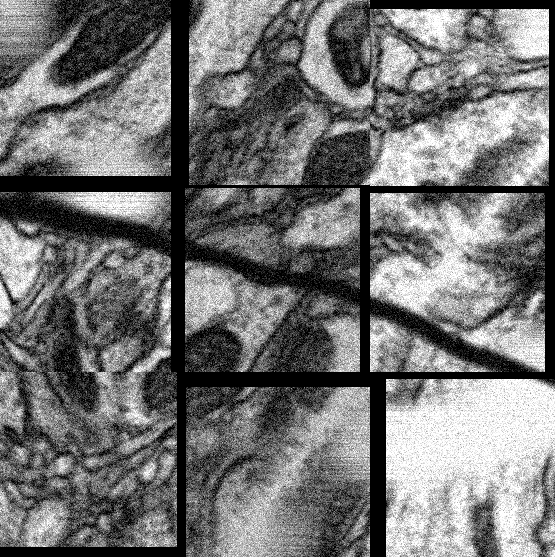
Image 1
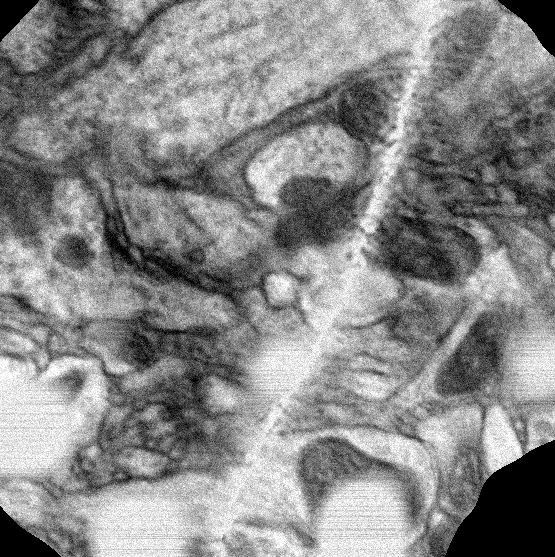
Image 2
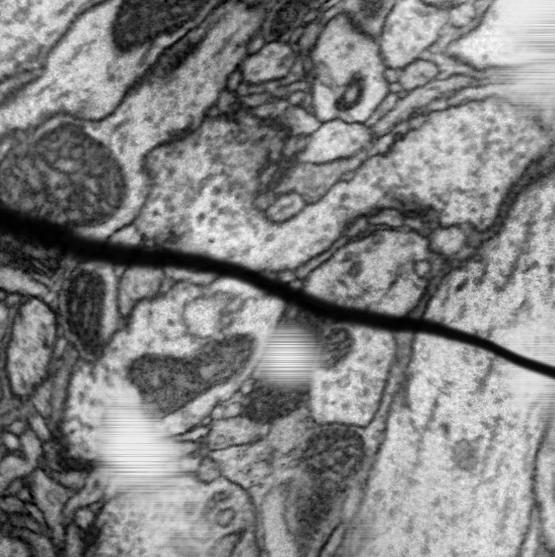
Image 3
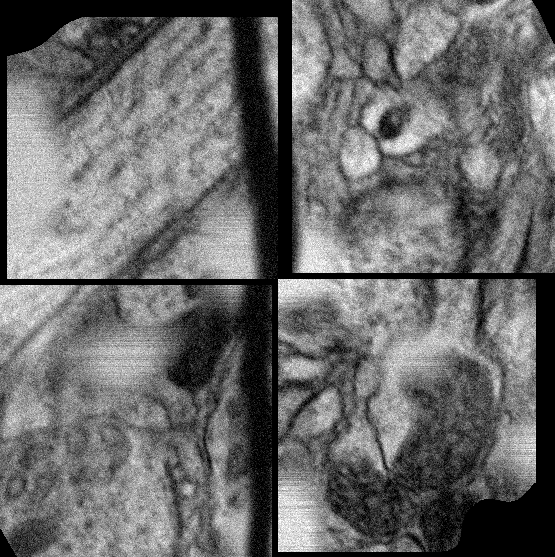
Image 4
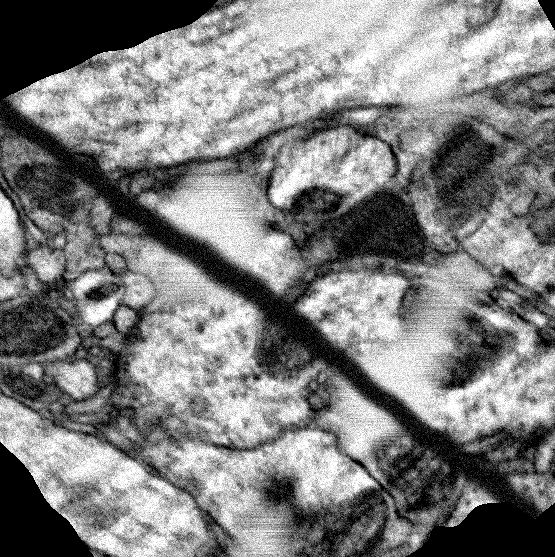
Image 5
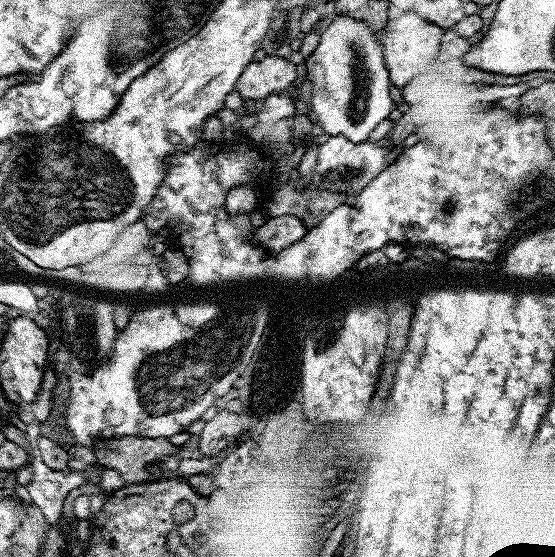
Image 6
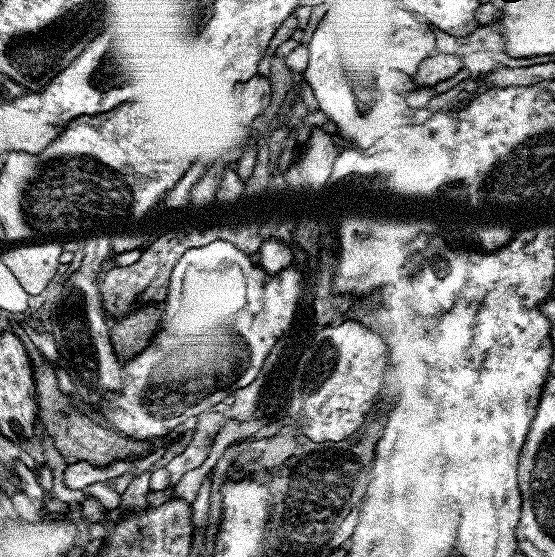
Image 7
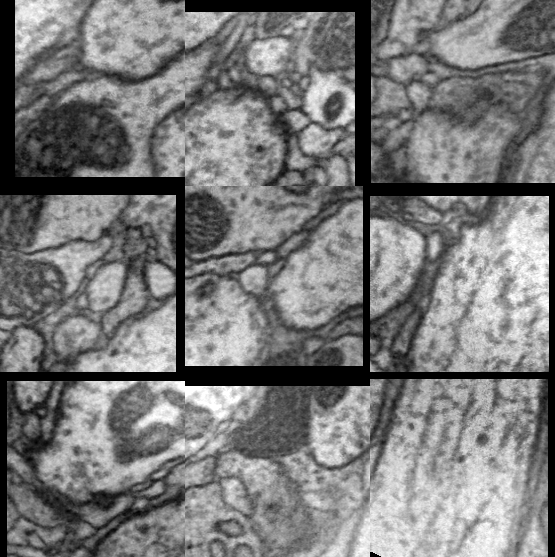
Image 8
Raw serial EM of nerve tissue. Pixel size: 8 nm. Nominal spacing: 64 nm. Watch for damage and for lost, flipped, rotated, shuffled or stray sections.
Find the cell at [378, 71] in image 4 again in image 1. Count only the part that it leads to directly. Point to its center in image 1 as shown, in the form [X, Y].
[434, 79]

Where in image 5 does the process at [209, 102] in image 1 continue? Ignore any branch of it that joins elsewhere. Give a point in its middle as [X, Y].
[74, 376]

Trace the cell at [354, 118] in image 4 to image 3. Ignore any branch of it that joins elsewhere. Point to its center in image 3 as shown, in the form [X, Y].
[388, 104]

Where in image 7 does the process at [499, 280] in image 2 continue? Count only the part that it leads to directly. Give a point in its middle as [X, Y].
[176, 378]

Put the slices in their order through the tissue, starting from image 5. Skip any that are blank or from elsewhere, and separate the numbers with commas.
5, 8, 4, 3, 6, 2, 7, 1

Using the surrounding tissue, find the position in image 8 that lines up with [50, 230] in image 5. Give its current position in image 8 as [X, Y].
[428, 89]

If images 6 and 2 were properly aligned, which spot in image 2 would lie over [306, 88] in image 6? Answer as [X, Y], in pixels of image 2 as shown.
[105, 425]

